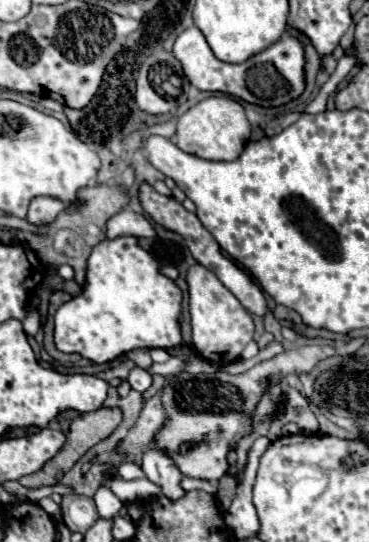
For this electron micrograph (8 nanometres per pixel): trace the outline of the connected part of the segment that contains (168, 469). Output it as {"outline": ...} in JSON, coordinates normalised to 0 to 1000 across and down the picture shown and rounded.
{"outline":[[[409,819],[388,838],[382,863],[409,889],[442,900],[442,911],[453,919],[480,923],[501,911],[501,904],[491,904],[485,897],[485,886],[496,875],[485,871],[485,863],[474,863],[474,856],[463,856],[463,841],[453,841],[442,827],[420,827],[420,819]]]}

